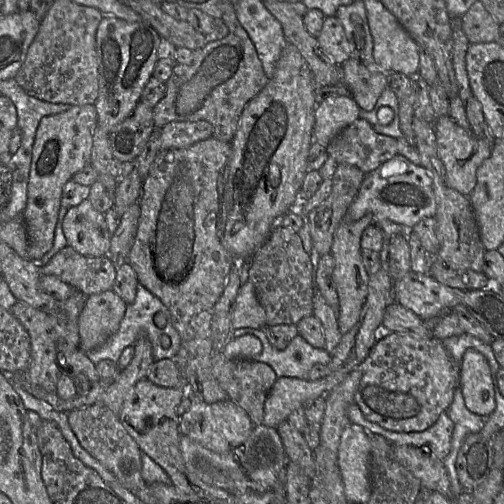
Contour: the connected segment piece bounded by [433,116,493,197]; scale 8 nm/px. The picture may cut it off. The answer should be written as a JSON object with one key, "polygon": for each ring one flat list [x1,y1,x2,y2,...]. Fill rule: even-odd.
{"polygon":[[449,116,435,119,433,124,439,157,445,167,447,185,468,197,477,182,476,172,479,166,491,156,493,147,485,140,478,138,471,130,456,124]]}

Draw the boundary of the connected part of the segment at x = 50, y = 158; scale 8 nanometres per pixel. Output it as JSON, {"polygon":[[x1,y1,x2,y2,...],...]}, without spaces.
{"polygon":[[95,104,72,105,64,112,43,117,39,123,32,149,27,205,22,213,27,229,29,259,32,261,39,261,53,245,63,188,74,174,91,163,93,133,97,125,98,114]]}

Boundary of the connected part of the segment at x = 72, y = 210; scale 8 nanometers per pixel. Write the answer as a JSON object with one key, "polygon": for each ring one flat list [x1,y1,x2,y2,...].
{"polygon":[[88,199,70,207,62,223,67,244,84,256,107,256,111,234,103,213,98,212]]}

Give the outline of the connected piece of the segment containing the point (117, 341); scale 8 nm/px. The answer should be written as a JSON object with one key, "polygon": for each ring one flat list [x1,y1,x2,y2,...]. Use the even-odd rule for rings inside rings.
{"polygon":[[138,283,135,300,133,303,127,304,125,315,120,323,119,329,103,345,87,352,86,355,94,364,102,360,111,360,118,363,122,351,128,346,134,346,135,342,140,338,146,338,150,341,154,360,173,359,181,346,181,338,172,325,171,314,167,307,159,298],[156,313,162,313,166,317,166,325,164,327,158,327,155,324,154,316],[162,335,167,335,170,338,168,348,164,348,161,345,160,340]]}

